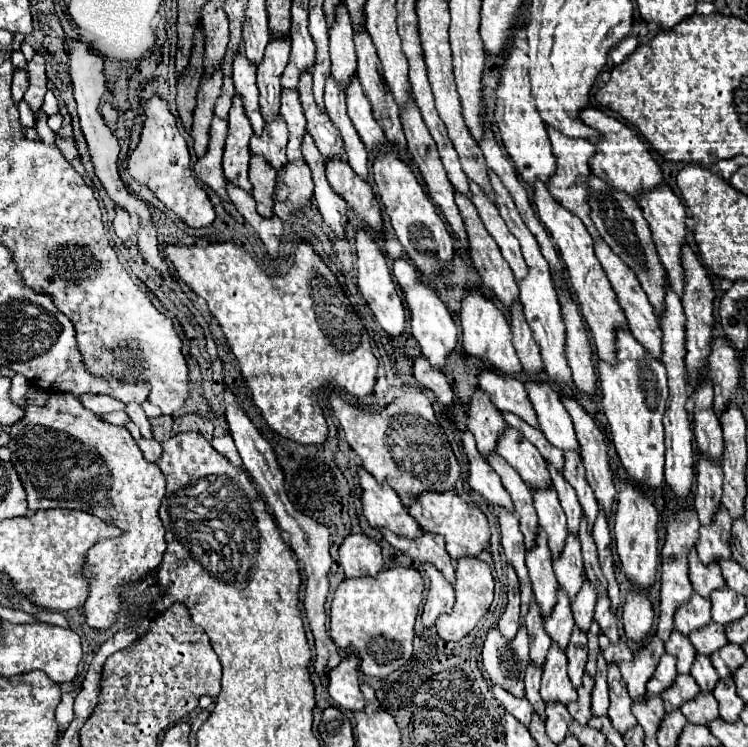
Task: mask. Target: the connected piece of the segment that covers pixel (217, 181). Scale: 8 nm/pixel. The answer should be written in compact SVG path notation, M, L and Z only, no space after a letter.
M214 115L212 125L210 125L208 149L206 149L204 157L200 157L194 165L196 177L200 181L204 181L208 187L212 187L218 193L218 197L222 197L222 199L228 199L226 179L224 179L224 171L222 171L222 153L224 153L226 131L228 131L226 121Z

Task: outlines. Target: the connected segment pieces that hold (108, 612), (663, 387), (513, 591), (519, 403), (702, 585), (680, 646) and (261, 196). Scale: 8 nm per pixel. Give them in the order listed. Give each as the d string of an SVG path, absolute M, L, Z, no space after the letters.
M52 393L46 407L24 407L24 419L10 427L12 439L8 443L8 449L12 451L12 463L26 489L30 513L52 507L80 509L104 519L104 523L108 525L116 525L118 529L122 529L120 537L108 539L88 551L84 569L84 577L88 579L88 599L82 607L84 617L96 633L104 633L116 623L118 613L122 609L122 587L128 583L140 583L148 573L152 573L160 565L162 555L166 551L164 527L158 517L160 501L166 489L164 473L156 463L144 459L136 441L124 427L116 427L108 421L98 419L94 413L88 413L88 409L84 409L80 399L72 393Z
M616 327L616 363L606 363L598 359L598 377L602 389L602 409L612 431L612 443L616 453L634 483L648 489L656 489L664 483L664 425L662 415L668 399L668 381L662 361L654 359L628 331L628 327Z
M508 565L508 605L504 615L500 617L500 631L508 641L512 641L518 629L520 629L520 589L516 571Z
M482 369L478 379L480 379L480 387L488 391L490 401L496 405L496 409L516 413L528 425L538 427L536 413L524 391L524 383L518 377L504 377L492 369Z
M692 549L692 553L688 555L688 563L690 563L690 583L694 587L694 591L702 597L710 597L710 593L714 589L720 589L726 585L722 573L720 573L720 565L718 563L712 563L712 565L704 565L700 559L698 559L698 553L696 549Z
M672 631L672 637L666 641L666 653L674 655L678 659L678 673L690 673L690 667L696 657L696 649L692 649L692 643L682 633Z
M254 153L250 155L250 183L252 183L252 197L258 203L258 213L262 217L272 217L272 193L276 187L276 171L264 157L256 157Z

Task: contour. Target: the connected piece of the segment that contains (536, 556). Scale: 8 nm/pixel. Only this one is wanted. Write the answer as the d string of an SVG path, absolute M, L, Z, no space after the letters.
M540 527L536 535L536 545L526 551L526 565L530 571L536 601L542 609L542 617L548 617L552 613L552 607L556 605L558 581L552 571L552 553L548 549L548 539L544 529Z

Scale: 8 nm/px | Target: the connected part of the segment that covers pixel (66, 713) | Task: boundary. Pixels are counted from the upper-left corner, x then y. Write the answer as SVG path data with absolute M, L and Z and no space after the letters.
M74 679L72 685L76 687L76 691L72 691L72 693L64 693L64 695L62 695L62 701L60 701L58 709L56 709L56 719L58 719L58 723L60 723L62 727L68 727L70 721L72 721L72 717L74 717L74 697L76 697L78 691L80 691L80 683L78 683L78 679Z

